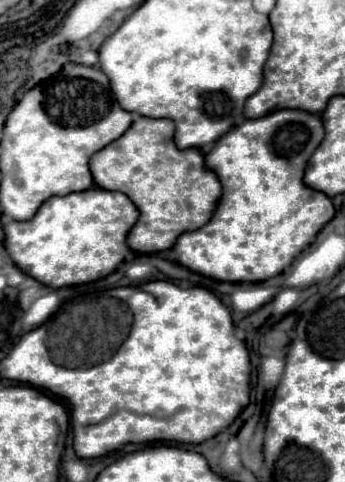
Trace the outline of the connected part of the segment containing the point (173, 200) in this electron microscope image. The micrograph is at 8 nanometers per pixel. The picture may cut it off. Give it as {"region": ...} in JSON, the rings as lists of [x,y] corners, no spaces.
{"region":[[[141,117],[89,161],[95,185],[125,193],[141,211],[127,237],[129,247],[141,255],[167,251],[181,233],[207,225],[221,199],[221,183],[215,171],[205,165],[205,155],[199,149],[179,149],[173,135],[175,123],[171,119]]]}

